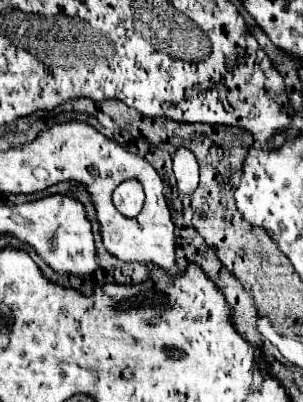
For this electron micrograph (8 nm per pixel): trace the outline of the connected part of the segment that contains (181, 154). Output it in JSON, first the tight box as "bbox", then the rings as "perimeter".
{"bbox":[173,148,199,194],"perimeter":[[[179,148],[173,156],[173,172],[177,178],[177,190],[183,194],[193,194],[199,184],[199,166],[191,150]]]}

